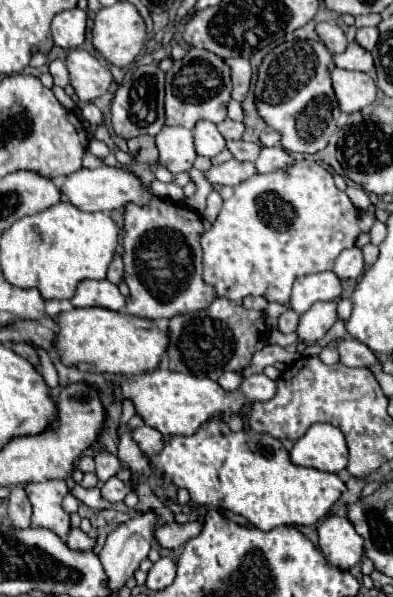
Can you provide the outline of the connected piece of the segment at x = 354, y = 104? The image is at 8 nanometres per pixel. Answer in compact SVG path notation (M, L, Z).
M334 68L332 84L342 112L358 112L376 100L376 82L366 72Z

